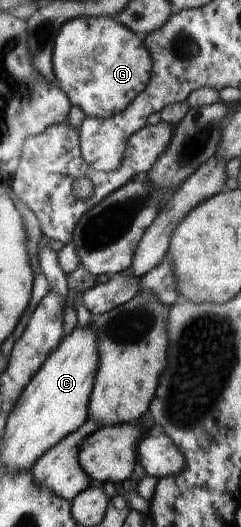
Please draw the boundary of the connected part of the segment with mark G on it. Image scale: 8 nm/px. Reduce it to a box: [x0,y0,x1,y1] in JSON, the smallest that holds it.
[52,16,151,120]

